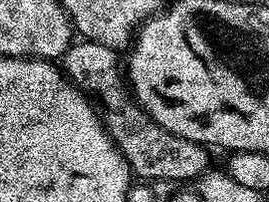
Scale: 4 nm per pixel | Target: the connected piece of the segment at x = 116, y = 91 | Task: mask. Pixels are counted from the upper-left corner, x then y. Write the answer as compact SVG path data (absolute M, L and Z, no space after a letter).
M80 39L78 42L72 43L67 49L67 53L61 57L61 67L68 80L77 88L83 89L88 100L95 106L95 111L99 113L99 120L105 126L107 133L111 135L112 142L115 147L121 150L121 154L129 162L132 173L136 177L139 176L140 181L154 182L156 180L170 180L178 182L178 180L198 181L199 177L204 175L212 167L211 156L206 147L197 142L189 142L185 138L181 138L177 134L169 134L169 130L165 130L161 126L157 126L157 122L153 122L149 118L149 114L143 107L135 101L135 97L131 95L130 87L125 79L124 69L121 67L120 53L109 46L101 46L92 40Z

